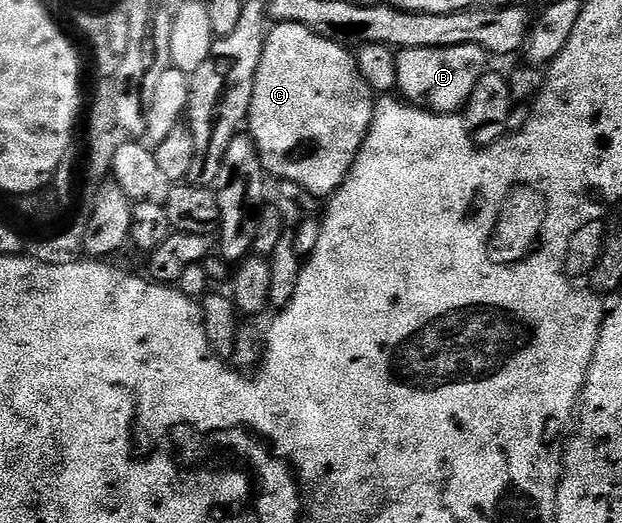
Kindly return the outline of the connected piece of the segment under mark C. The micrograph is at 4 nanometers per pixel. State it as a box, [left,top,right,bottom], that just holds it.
[247,24,375,198]

